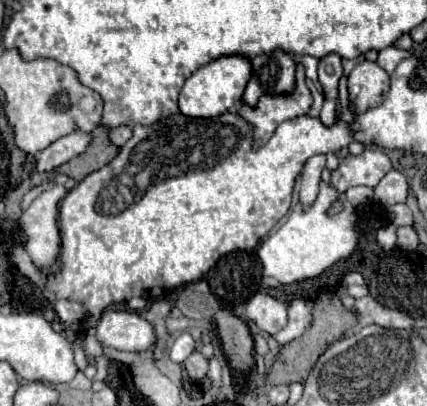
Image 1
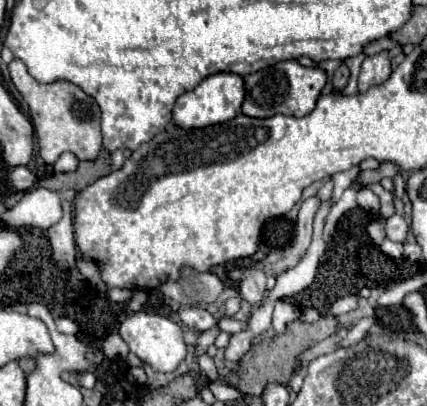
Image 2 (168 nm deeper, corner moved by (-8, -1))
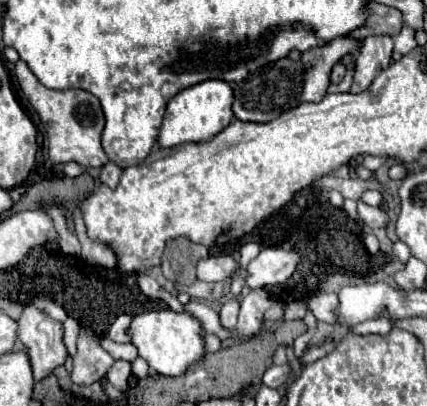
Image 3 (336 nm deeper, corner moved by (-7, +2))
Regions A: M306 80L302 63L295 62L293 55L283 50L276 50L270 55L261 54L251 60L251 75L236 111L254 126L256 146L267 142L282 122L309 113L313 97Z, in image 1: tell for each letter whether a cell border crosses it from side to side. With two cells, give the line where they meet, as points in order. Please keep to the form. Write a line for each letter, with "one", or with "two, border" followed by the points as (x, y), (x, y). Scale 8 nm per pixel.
A: two, border (297, 63), (294, 71), (295, 86), (290, 93), (265, 94), (254, 106), (241, 103)

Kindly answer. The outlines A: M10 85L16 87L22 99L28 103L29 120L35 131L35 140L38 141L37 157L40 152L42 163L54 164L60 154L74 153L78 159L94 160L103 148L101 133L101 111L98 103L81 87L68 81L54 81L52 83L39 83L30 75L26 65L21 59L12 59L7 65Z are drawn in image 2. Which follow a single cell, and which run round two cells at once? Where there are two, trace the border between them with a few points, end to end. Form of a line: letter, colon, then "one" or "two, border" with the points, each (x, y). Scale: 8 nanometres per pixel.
A: one

